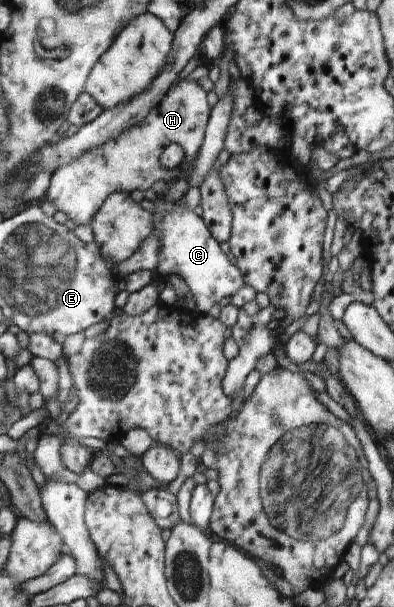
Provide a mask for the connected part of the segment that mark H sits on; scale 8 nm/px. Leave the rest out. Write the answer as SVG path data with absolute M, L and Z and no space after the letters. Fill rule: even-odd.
M183 79L169 88L162 101L139 124L117 135L114 140L106 140L102 145L86 150L76 159L61 163L51 173L45 198L57 211L67 214L73 224L92 225L93 217L111 193L144 191L157 180L169 182L184 178L182 172L191 168L204 141L210 112L207 93L201 85L197 81ZM172 142L181 145L184 150L185 160L181 170L164 169L160 165L160 154Z

